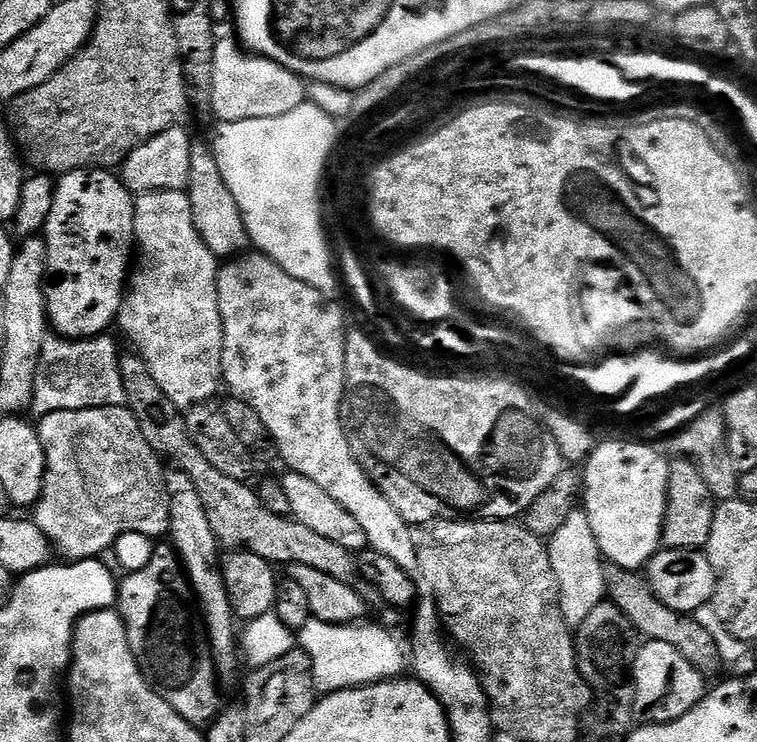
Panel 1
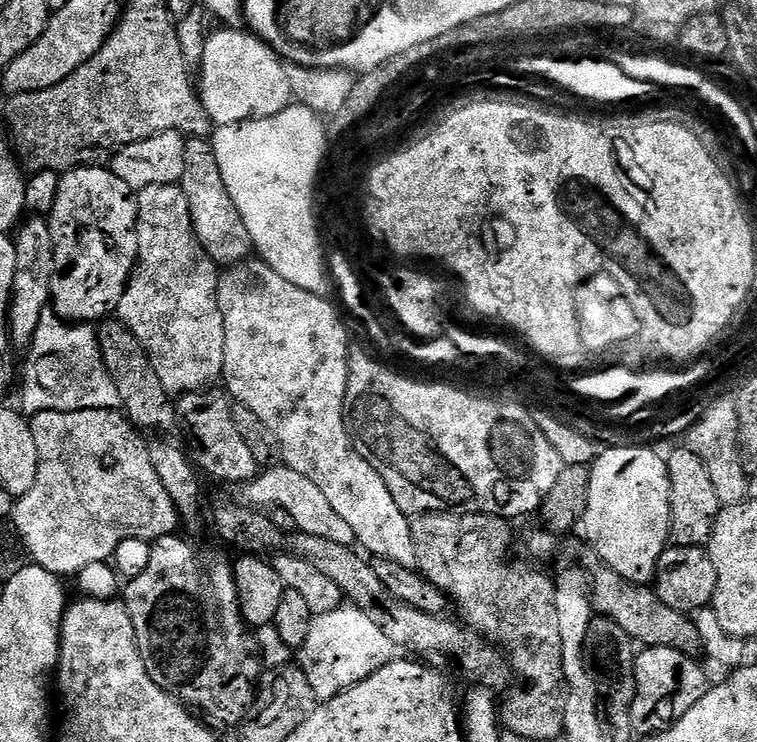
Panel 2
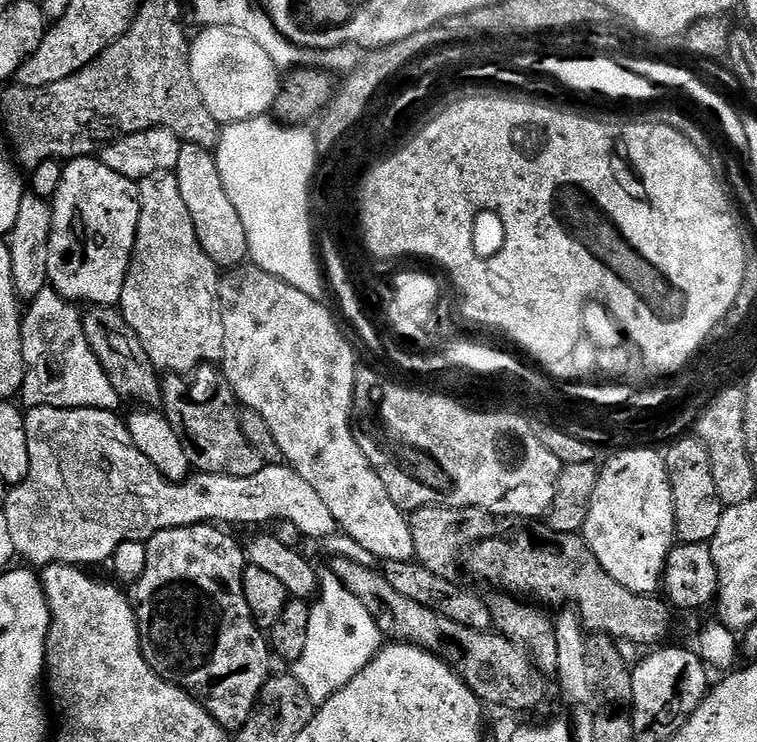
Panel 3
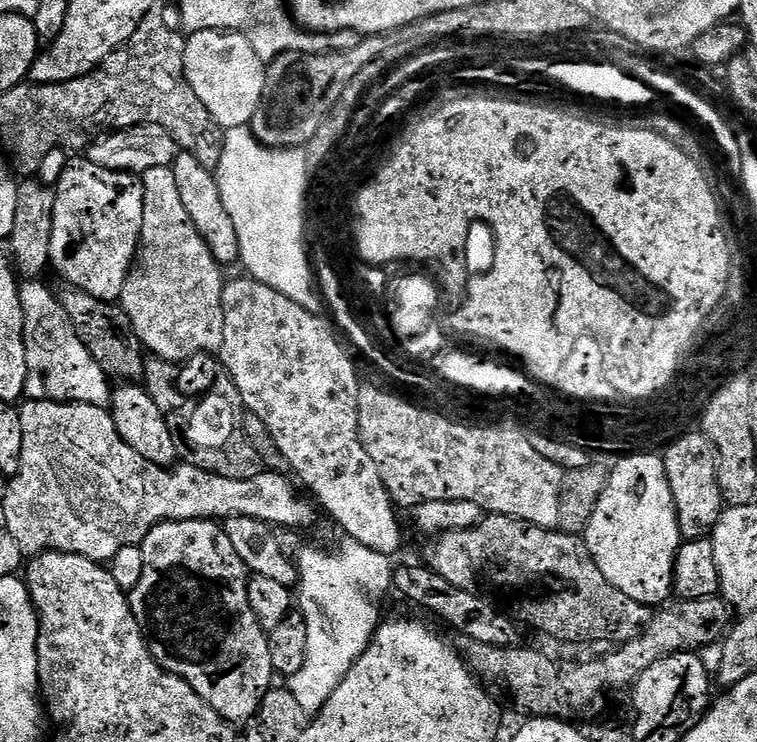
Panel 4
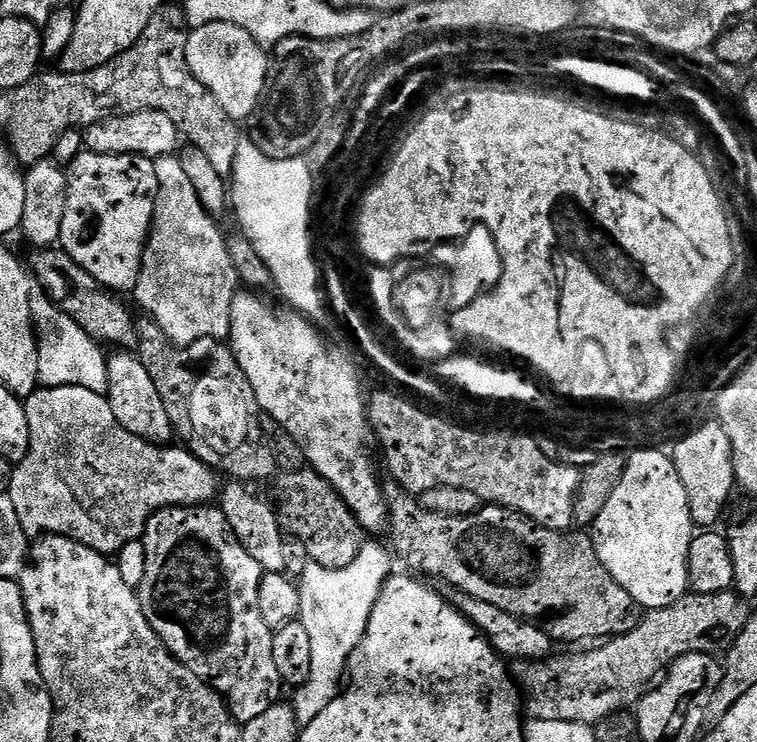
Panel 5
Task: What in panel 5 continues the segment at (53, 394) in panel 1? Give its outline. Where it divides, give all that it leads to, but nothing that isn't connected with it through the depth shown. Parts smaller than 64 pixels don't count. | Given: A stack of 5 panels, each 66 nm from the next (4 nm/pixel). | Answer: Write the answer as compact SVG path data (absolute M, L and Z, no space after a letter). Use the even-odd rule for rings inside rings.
M33 287L30 310L34 329L34 363L38 366L36 378L39 387L57 388L77 384L95 392L107 393L108 362L106 352L103 352L105 349L92 340L90 334L86 334L78 322L43 287Z

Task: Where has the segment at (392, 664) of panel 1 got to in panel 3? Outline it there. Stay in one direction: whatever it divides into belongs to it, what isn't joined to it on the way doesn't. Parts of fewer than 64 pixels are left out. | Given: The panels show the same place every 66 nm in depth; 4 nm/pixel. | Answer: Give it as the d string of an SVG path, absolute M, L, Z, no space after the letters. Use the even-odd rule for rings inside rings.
M331 570L324 572L318 582L318 597L310 606L306 650L302 658L294 662L296 680L318 706L358 676L384 644L384 637L366 606L342 586L341 580Z

